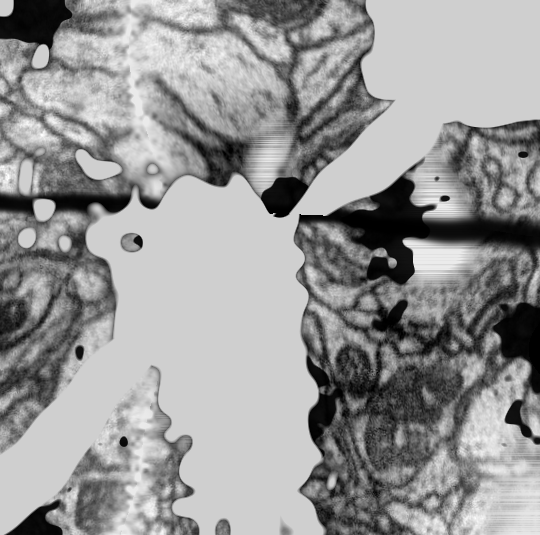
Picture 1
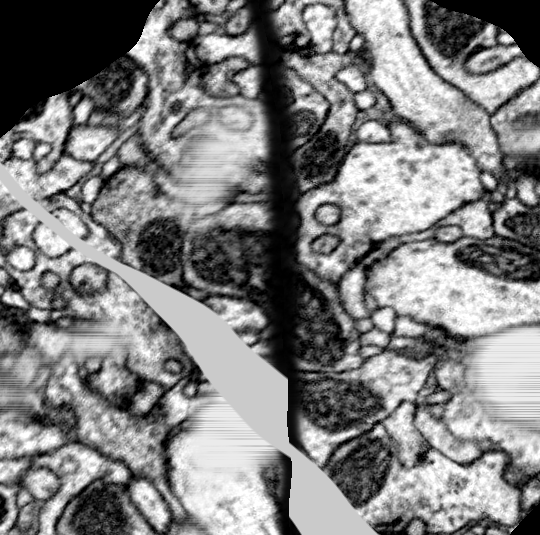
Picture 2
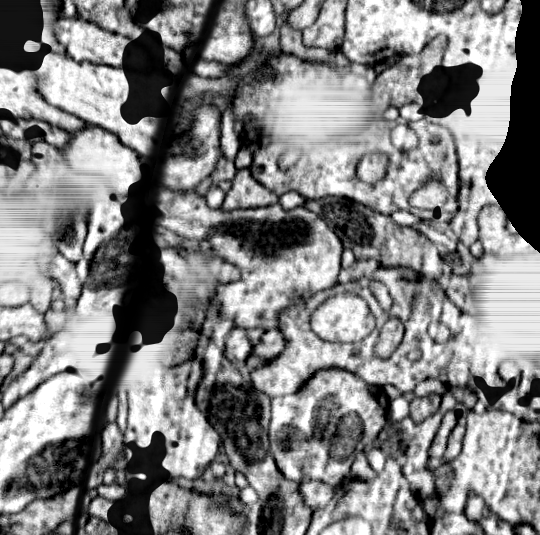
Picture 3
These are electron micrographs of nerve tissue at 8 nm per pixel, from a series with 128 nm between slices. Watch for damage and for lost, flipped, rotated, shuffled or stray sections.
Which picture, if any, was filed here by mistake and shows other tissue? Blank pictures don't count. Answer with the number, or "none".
none

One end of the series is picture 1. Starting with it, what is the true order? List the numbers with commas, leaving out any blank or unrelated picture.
1, 2, 3

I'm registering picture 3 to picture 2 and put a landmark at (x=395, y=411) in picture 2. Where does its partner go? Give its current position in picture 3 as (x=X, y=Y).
(x=81, y=282)

